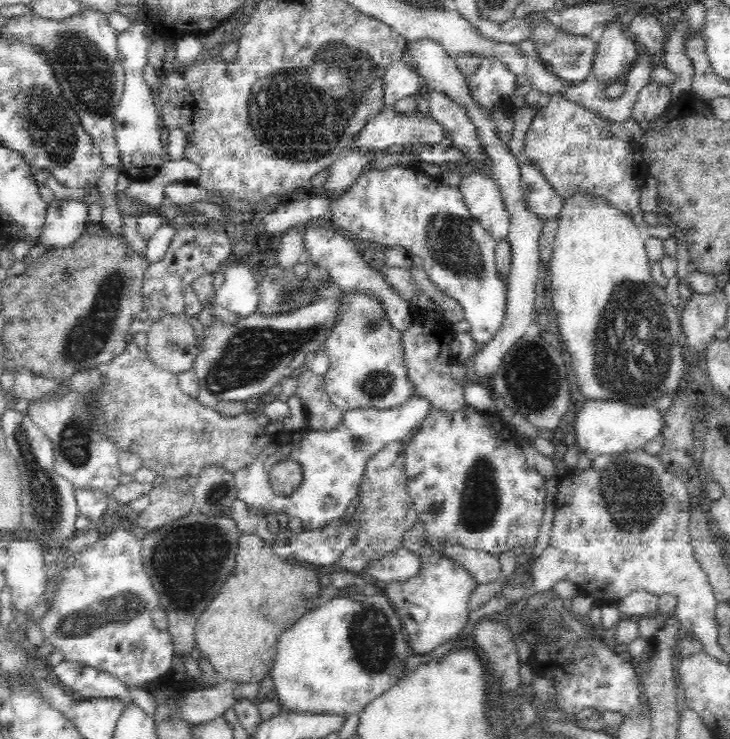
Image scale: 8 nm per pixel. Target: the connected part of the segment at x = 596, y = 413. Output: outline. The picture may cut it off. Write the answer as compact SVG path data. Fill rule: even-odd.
M590 400L584 402L580 412L576 414L574 428L570 428L570 442L576 442L580 452L586 452L594 458L598 456L620 456L644 450L644 446L662 434L664 418L656 404L646 406L630 406L624 402L610 400Z

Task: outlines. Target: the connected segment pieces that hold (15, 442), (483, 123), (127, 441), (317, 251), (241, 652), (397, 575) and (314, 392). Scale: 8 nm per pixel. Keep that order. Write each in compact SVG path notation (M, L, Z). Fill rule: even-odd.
M12 406L2 414L2 430L6 434L8 454L20 468L20 506L22 506L22 530L28 530L34 540L40 542L72 542L78 536L76 518L80 514L74 488L64 476L54 472L54 448L50 438L34 424L30 416L20 414Z
M420 38L416 42L412 42L412 66L414 70L422 76L422 86L442 92L444 96L448 96L450 100L454 100L456 104L460 104L466 110L466 116L470 118L470 122L476 124L478 130L478 140L484 146L484 154L488 156L490 164L492 164L492 178L500 184L500 192L504 198L504 206L506 212L510 216L510 234L508 234L508 242L512 244L512 270L510 270L510 280L508 280L508 308L506 308L506 318L502 328L498 330L498 334L472 358L474 362L474 374L476 378L472 378L470 382L480 384L480 380L494 376L494 372L498 370L498 366L502 364L504 356L508 356L510 350L516 348L516 344L520 342L520 338L524 338L524 334L528 332L528 328L534 324L534 314L536 314L536 284L540 278L540 270L544 268L542 260L540 260L540 236L542 236L542 228L544 228L544 220L538 218L534 212L530 212L530 208L526 206L526 170L524 166L512 156L508 142L502 142L498 138L496 132L496 124L490 112L484 110L484 106L478 106L474 102L474 98L470 96L468 90L468 82L466 82L466 74L464 70L458 68L456 60L450 58L446 54L446 50L430 40L430 38Z
M128 342L126 350L116 356L108 368L104 368L104 374L104 386L92 402L94 428L104 432L104 436L108 436L110 444L114 444L118 452L140 456L144 468L152 470L156 476L178 480L184 476L198 476L206 466L222 466L226 472L236 474L238 470L248 468L258 458L262 458L270 442L274 442L274 438L266 436L266 430L258 424L256 412L246 410L240 416L222 416L216 408L202 406L198 398L186 396L178 386L178 376L152 364L148 348L140 348L136 342Z
M308 226L306 232L304 232L304 244L306 244L306 254L308 254L310 262L316 264L322 274L328 274L330 280L338 286L338 290L342 290L342 292L362 292L362 294L368 294L368 296L370 294L376 296L384 304L384 310L388 314L388 322L398 332L406 332L412 326L414 308L410 306L410 302L406 302L400 294L396 294L394 288L384 280L384 276L362 258L362 250L358 246L354 246L350 240L346 240L344 236L334 232L330 226L322 226L322 228Z
M240 532L240 536L238 536L238 550L236 550L236 562L238 562L238 564L236 564L236 572L230 576L230 580L226 580L222 592L218 592L216 600L212 600L212 604L206 606L206 610L202 612L202 616L200 616L198 624L196 624L196 648L200 650L202 658L206 658L206 660L214 666L214 670L218 672L218 676L220 676L222 682L242 682L242 684L246 684L246 682L258 682L258 684L260 684L268 674L272 674L272 666L274 666L276 654L278 654L276 644L280 642L280 636L282 636L286 630L290 630L306 612L318 608L318 602L322 604L320 596L322 596L322 590L324 590L324 584L326 584L326 582L324 582L324 576L318 576L314 570L296 566L294 562L284 562L284 560L274 552L274 548L272 548L266 540L262 540L260 536L256 536L256 534L242 534L242 532Z
M398 548L380 560L368 562L368 568L364 570L364 578L370 580L382 580L382 582L406 582L414 578L420 570L420 558L416 552Z
M306 368L298 376L298 388L296 396L304 404L304 412L310 414L310 432L328 432L342 424L344 410L340 410L336 404L330 402L326 394L326 384L322 378L318 378L312 368Z

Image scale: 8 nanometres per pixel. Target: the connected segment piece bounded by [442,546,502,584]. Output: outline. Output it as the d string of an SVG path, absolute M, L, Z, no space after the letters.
M444 546L442 554L446 558L452 558L454 562L460 562L474 578L478 584L492 584L498 578L502 578L500 562L498 556L486 554L480 550L470 550L470 548L458 548L458 546Z

